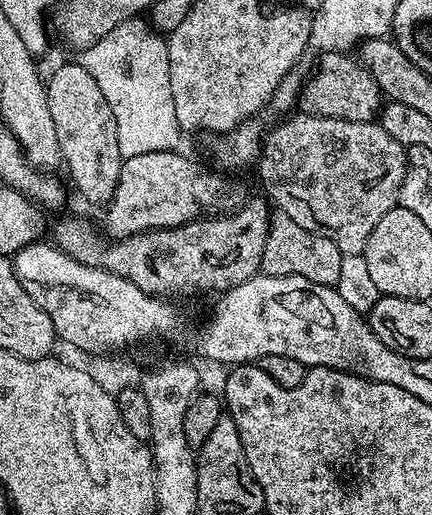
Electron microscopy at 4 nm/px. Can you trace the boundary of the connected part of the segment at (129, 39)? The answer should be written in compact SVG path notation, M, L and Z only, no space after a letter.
M136 17L117 25L101 41L81 51L81 62L101 85L105 101L115 107L117 141L126 157L154 151L179 151L179 134L169 79L167 39L146 18Z

